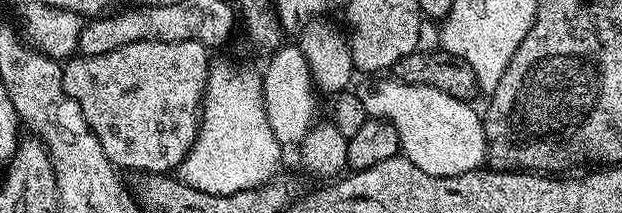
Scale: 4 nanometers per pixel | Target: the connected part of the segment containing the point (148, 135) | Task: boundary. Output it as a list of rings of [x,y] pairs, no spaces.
[[[145,40],[108,54],[69,59],[62,69],[65,92],[84,110],[85,121],[96,134],[104,154],[119,170],[131,168],[137,174],[173,173],[194,145],[198,122],[202,114],[202,95],[206,93],[206,79],[212,63],[205,44],[195,40],[160,42]]]

